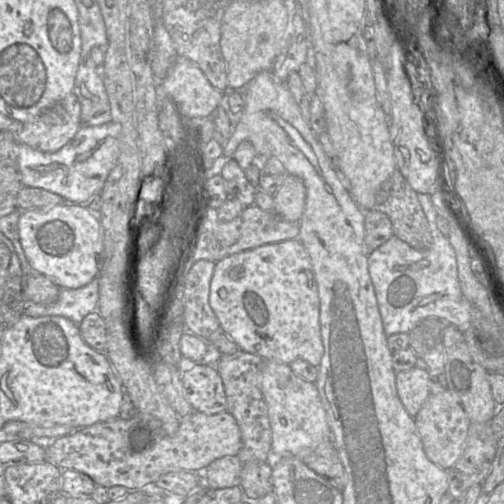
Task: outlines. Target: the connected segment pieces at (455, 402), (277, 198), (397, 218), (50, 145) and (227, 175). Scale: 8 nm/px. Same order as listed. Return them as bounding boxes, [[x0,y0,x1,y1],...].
[[414,389,471,470],[273,174,306,223],[371,169,433,250],[12,93,81,153],[220,159,258,207]]

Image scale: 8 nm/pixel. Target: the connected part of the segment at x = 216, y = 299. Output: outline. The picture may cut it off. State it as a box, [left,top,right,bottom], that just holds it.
[209,238,324,364]

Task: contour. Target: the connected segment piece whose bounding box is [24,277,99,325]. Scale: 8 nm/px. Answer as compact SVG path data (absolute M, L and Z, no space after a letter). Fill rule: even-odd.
M94 278L78 289L61 289L57 300L51 304L27 302L24 315L28 317L60 316L79 325L85 316L97 311L99 279Z

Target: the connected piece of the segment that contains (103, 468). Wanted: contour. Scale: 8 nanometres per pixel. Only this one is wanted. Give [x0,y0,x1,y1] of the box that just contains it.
[45,411,242,489]

